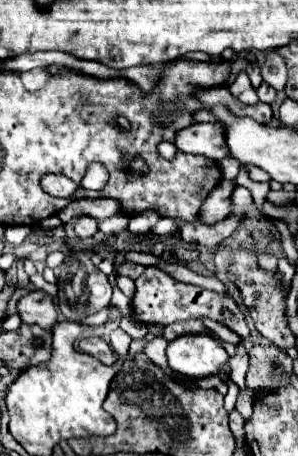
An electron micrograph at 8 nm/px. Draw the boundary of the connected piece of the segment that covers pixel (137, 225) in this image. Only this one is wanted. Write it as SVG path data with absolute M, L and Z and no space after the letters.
M137 215L129 219L129 231L139 237L141 233L149 233L151 227L157 223L157 215Z

